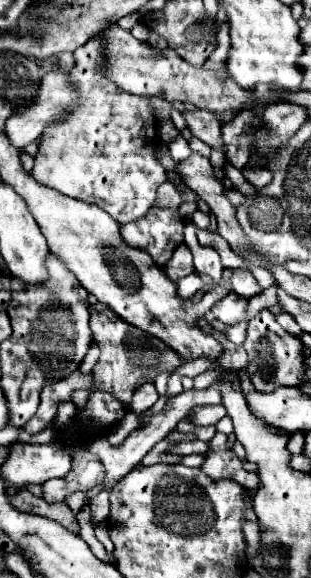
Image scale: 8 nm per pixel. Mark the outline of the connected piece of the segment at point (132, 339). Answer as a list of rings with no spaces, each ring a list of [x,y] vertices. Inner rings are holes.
[[[102,304],[90,306],[90,328],[102,350],[100,360],[91,372],[94,386],[98,390],[104,390],[104,392],[110,392],[112,396],[116,396],[124,404],[124,408],[130,408],[132,394],[134,394],[136,382],[140,378],[154,380],[160,372],[170,374],[186,362],[186,360],[182,360],[182,356],[178,356],[178,352],[174,352],[172,348],[166,348],[166,344],[162,344],[162,340],[142,332],[140,328],[134,328],[132,324],[126,324],[118,314],[110,312],[110,308],[106,308]],[[140,344],[154,344],[154,348],[144,348]]]

